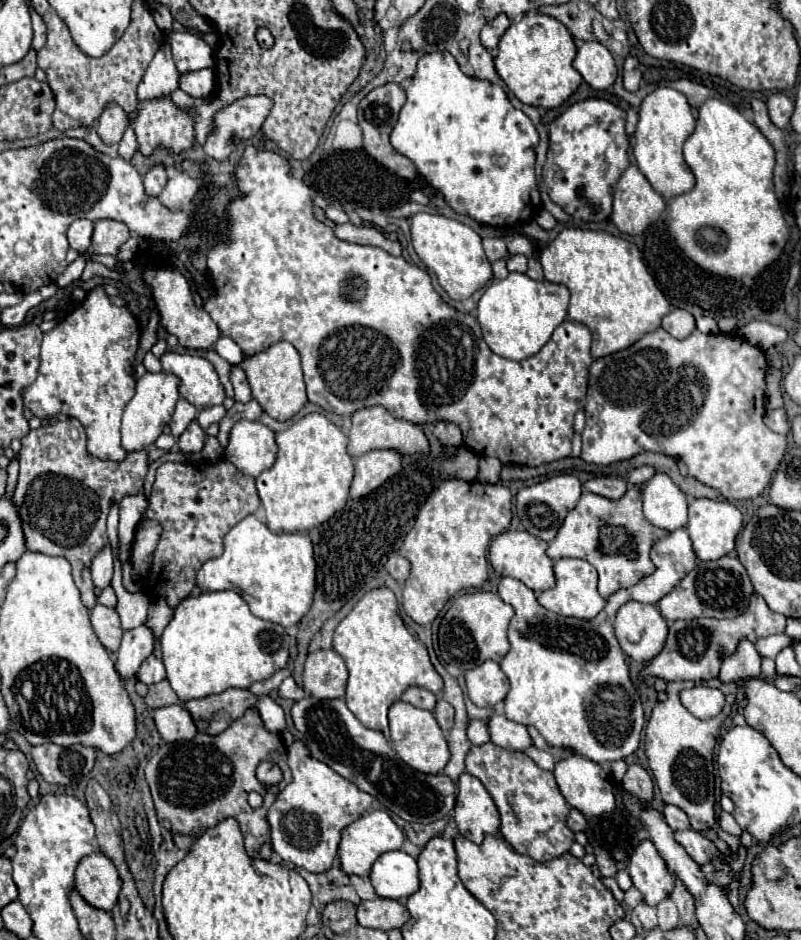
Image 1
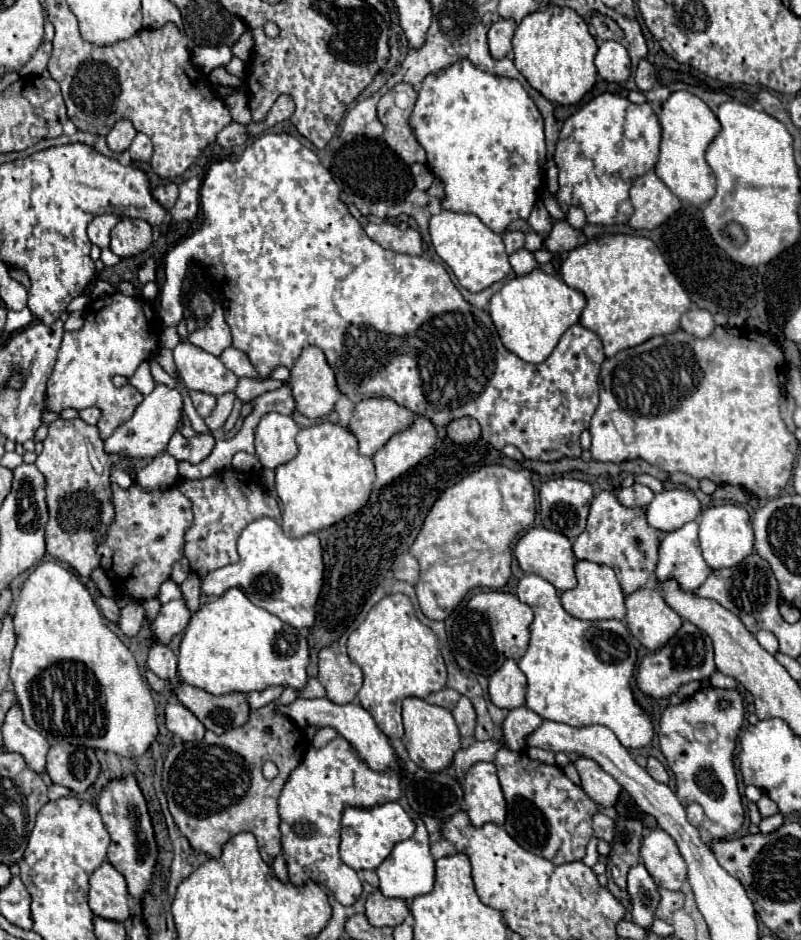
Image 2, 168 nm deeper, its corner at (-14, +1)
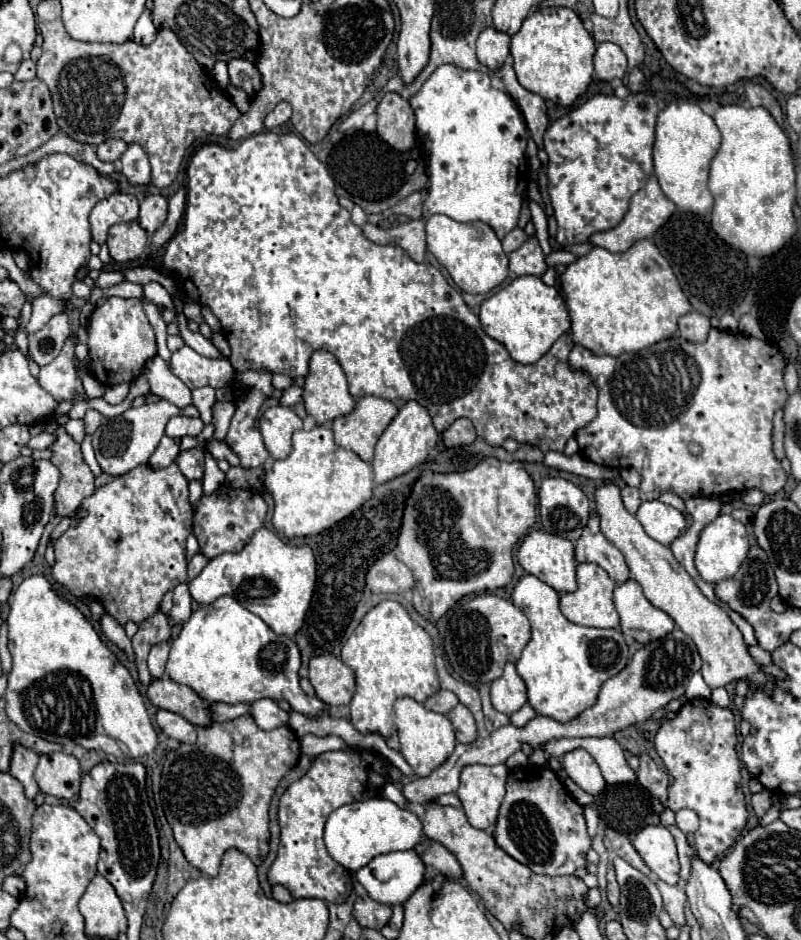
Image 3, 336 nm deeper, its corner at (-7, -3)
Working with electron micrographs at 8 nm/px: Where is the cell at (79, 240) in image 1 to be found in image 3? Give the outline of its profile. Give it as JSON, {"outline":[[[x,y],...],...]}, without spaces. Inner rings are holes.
{"outline":[[[113,193],[107,199],[99,201],[89,215],[91,223],[91,239],[99,245],[107,239],[107,229],[115,223],[135,221],[139,215],[139,201],[133,195]]]}

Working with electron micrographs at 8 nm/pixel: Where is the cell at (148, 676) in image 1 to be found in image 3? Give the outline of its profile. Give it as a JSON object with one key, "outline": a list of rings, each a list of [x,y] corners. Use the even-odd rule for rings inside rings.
{"outline":[[[159,643],[159,645],[151,647],[147,665],[149,665],[149,673],[153,679],[161,679],[165,675],[167,657],[169,657],[169,643]]]}

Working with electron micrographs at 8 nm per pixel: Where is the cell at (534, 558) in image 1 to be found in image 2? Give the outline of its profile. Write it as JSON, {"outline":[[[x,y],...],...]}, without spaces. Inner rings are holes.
{"outline":[[[532,527],[520,537],[514,553],[516,553],[516,559],[524,573],[536,573],[536,575],[548,579],[558,591],[568,591],[568,589],[576,587],[578,581],[574,575],[574,565],[578,559],[572,551],[572,543],[566,535],[560,535],[560,533],[544,529],[544,527]]]}

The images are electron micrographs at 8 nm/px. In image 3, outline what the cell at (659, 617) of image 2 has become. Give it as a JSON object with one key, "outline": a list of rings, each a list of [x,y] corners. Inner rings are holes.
{"outline":[[[633,579],[615,587],[613,601],[621,617],[621,631],[643,645],[665,637],[675,627],[673,619],[667,613],[647,601],[641,585]]]}

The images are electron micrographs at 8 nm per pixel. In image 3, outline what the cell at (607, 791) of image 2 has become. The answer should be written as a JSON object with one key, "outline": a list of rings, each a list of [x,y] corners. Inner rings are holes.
{"outline":[[[575,749],[563,757],[565,773],[589,795],[597,797],[605,789],[605,779],[593,761],[593,757],[585,749]]]}

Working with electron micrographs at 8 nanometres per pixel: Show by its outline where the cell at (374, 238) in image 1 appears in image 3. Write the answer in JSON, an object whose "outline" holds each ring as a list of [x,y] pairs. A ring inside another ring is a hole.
{"outline":[[[407,221],[399,227],[393,229],[381,229],[377,225],[365,223],[363,227],[363,235],[377,243],[377,245],[401,245],[401,249],[407,251],[407,255],[415,261],[421,263],[425,259],[425,221]]]}

